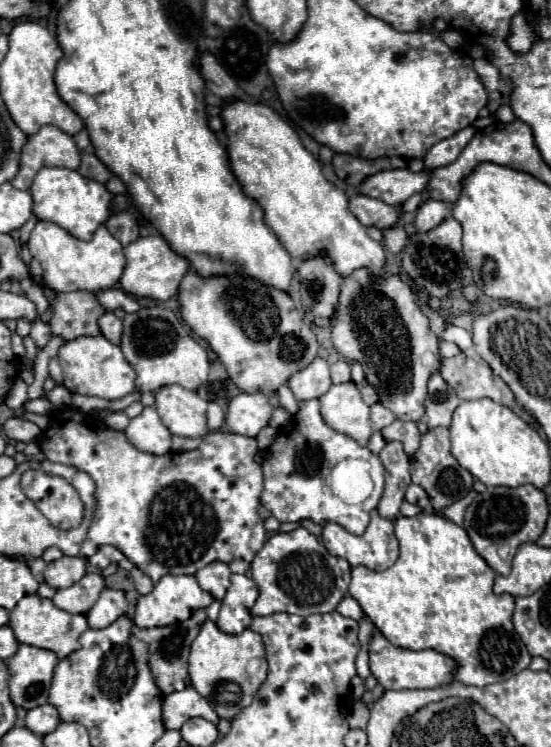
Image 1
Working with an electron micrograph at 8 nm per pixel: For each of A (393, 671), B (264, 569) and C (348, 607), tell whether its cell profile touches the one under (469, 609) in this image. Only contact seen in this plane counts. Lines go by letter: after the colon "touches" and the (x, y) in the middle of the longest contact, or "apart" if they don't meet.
A: touches (419, 650)
B: touches (350, 580)
C: touches (357, 602)

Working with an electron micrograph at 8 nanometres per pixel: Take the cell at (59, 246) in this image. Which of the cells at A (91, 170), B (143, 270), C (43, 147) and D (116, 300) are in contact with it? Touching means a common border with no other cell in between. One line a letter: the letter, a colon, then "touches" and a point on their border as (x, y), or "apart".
A: apart
B: touches (124, 267)
C: apart
D: touches (105, 289)

